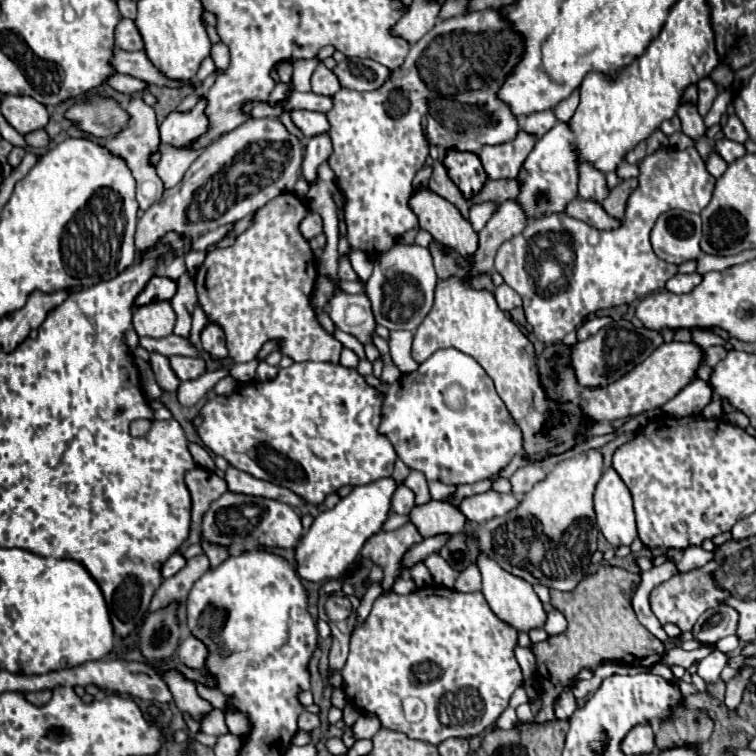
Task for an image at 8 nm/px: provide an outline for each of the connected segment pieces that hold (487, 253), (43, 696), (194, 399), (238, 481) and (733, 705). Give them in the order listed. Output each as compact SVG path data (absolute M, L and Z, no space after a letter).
M504 201L496 205L494 215L484 225L484 229L478 233L480 247L476 253L476 259L472 263L472 273L492 271L494 269L494 255L496 249L508 241L510 237L518 235L526 227L526 213L524 207L518 201Z
M44 689L44 691L36 691L36 693L24 693L24 697L32 703L32 705L44 705L46 701L50 701L52 691Z
M222 369L222 371L212 371L212 373L204 373L200 375L198 379L194 381L184 381L180 387L178 387L178 401L184 405L184 407L190 407L194 403L198 403L198 399L202 399L222 377L228 375L228 369Z
M234 467L226 469L226 483L228 483L228 491L232 493L242 493L242 495L254 495L254 497L268 497L268 499L276 499L282 501L286 505L300 505L302 499L294 493L290 493L290 489L282 489L280 485L256 479L244 471L238 471Z
M744 667L744 669L740 671L740 675L726 685L724 705L726 705L730 711L736 711L736 709L738 709L738 705L740 705L740 701L742 701L742 691L744 691L746 681L748 681L750 675L752 675L752 669L750 669L750 667Z

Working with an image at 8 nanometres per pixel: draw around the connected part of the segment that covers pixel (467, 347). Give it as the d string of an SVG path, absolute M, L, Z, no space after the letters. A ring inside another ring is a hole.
M454 275L438 281L434 307L414 335L412 357L414 361L424 363L432 353L444 347L454 347L482 365L486 375L494 381L496 393L506 403L512 419L522 429L524 451L528 457L542 459L546 455L568 451L576 443L576 435L590 425L582 419L578 401L570 405L546 405L546 397L542 397L542 387L538 385L532 343L510 319L506 319L490 291L474 289Z

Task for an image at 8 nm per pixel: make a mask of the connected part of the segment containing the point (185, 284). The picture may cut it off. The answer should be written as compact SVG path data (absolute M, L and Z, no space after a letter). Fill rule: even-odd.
M184 273L178 281L176 281L178 289L176 295L170 299L172 309L176 313L176 327L174 327L174 335L180 337L188 337L190 333L190 323L192 323L192 311L196 307L196 293L194 293L194 281L188 273Z

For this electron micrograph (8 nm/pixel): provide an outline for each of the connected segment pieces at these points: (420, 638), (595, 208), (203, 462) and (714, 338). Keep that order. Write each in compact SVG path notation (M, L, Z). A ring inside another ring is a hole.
M432 585L408 595L398 595L394 591L382 593L374 601L368 619L352 633L350 655L340 673L342 689L356 709L376 715L384 729L404 733L410 739L432 745L440 745L450 737L472 739L498 721L508 707L512 693L522 685L522 671L514 655L516 645L518 632L494 615L480 591L458 593L454 589ZM406 697L416 697L426 705L422 721L410 723L406 719L402 711L402 701Z
M574 197L568 205L566 205L566 215L580 219L596 229L614 229L620 225L620 221L612 219L596 201L590 199L582 199L582 197Z
M190 443L190 453L192 453L192 457L194 457L194 461L196 461L198 467L204 467L204 469L208 469L208 471L214 471L214 469L216 469L210 453L208 453L204 447L200 447L200 445L196 445L196 443Z
M694 329L692 330L691 334L692 341L704 349L715 345L723 346L726 343L726 340L719 335L706 330Z

